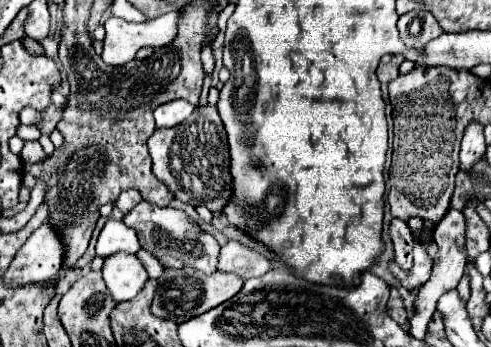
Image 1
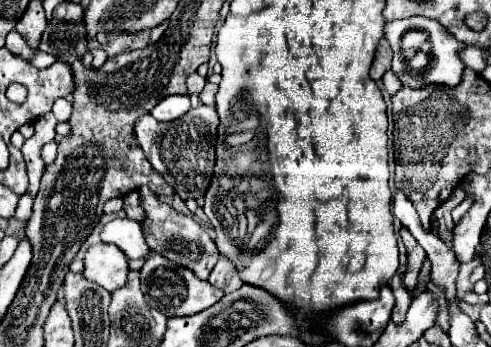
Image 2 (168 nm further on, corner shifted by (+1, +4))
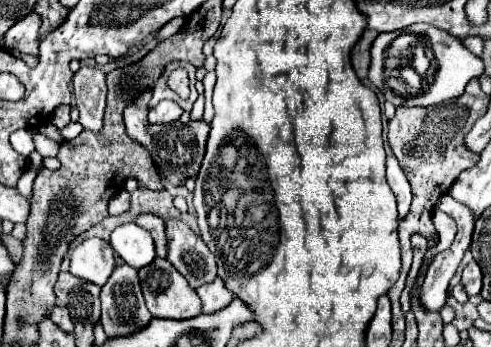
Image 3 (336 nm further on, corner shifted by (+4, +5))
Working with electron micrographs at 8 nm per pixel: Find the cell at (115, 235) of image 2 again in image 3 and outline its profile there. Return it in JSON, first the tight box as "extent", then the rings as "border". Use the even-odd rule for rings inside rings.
{"extent":[110,223,156,269],"border":[[[126,223],[114,229],[110,237],[112,249],[134,269],[142,269],[150,265],[156,257],[154,251],[154,241],[150,233],[136,223]]]}

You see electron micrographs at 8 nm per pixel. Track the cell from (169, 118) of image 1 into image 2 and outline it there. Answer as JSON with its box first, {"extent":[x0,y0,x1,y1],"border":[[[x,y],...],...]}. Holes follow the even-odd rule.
{"extent":[151,96,191,122],"border":[[[167,96],[163,98],[153,110],[151,110],[151,116],[159,122],[171,122],[183,114],[187,114],[191,108],[191,102],[189,102],[189,96]]]}

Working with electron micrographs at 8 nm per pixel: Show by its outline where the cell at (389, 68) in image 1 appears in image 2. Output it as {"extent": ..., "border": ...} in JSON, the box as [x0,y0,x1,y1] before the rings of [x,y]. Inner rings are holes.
{"extent":[371,38,393,82],"border":[[[383,38],[377,46],[377,54],[375,54],[375,62],[371,66],[371,78],[375,82],[379,82],[383,78],[383,74],[391,68],[391,60],[393,60],[393,52],[389,48],[389,42]]]}

